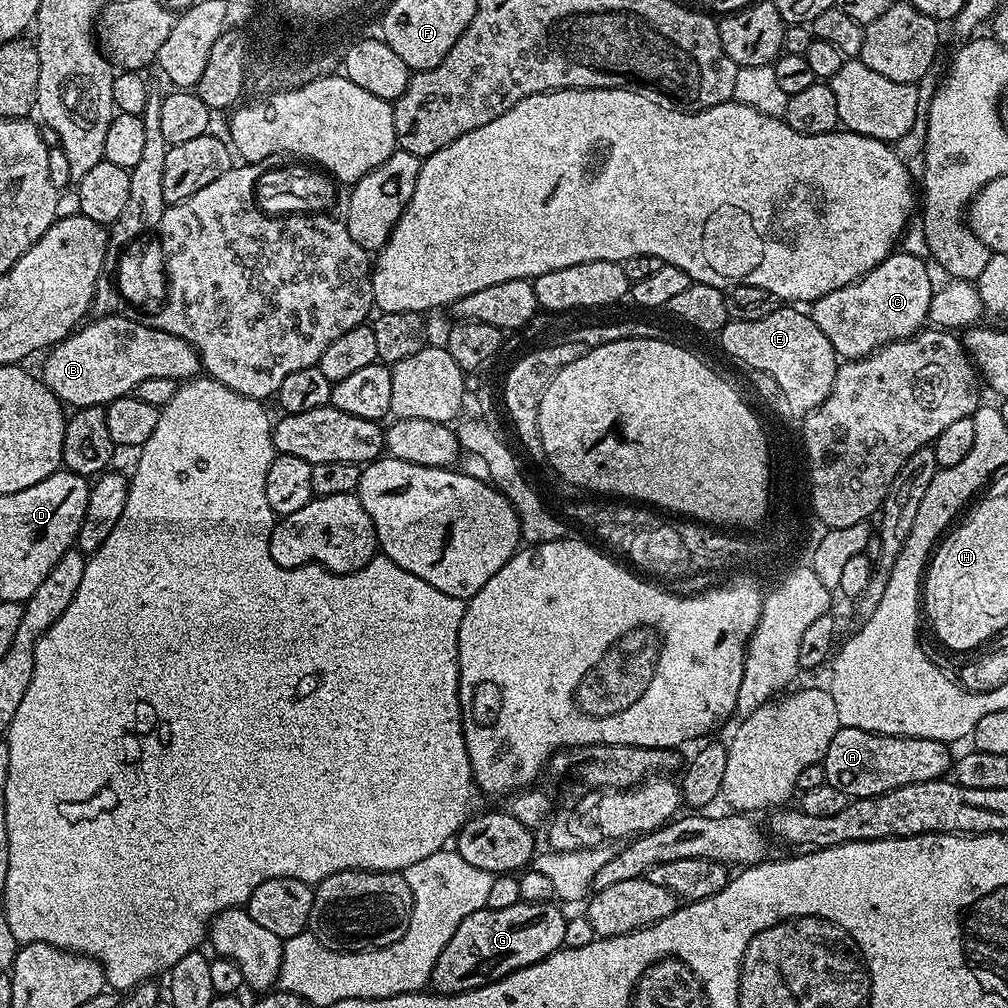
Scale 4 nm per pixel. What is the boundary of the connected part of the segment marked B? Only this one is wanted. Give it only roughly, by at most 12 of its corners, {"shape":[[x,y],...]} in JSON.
{"shape":[[123,314],[43,357],[69,409],[107,406],[146,378],[187,382],[196,347]]}

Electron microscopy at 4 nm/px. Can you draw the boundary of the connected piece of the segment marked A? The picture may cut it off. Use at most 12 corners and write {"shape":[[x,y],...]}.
{"shape":[[842,728],[823,758],[849,798],[939,780],[942,740]]}

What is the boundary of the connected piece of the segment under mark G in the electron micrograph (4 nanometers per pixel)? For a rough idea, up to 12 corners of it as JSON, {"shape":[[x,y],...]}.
{"shape":[[559,903],[483,908],[438,954],[433,993],[478,990],[564,947]]}

